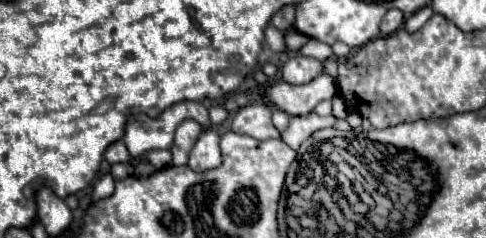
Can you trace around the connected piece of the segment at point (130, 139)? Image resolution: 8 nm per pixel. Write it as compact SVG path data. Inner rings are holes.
M182 101L172 105L156 119L146 115L132 115L126 123L124 135L124 143L130 149L130 155L140 159L152 149L170 149L174 143L176 127L184 119L194 119L202 127L210 127L210 115L198 101Z

